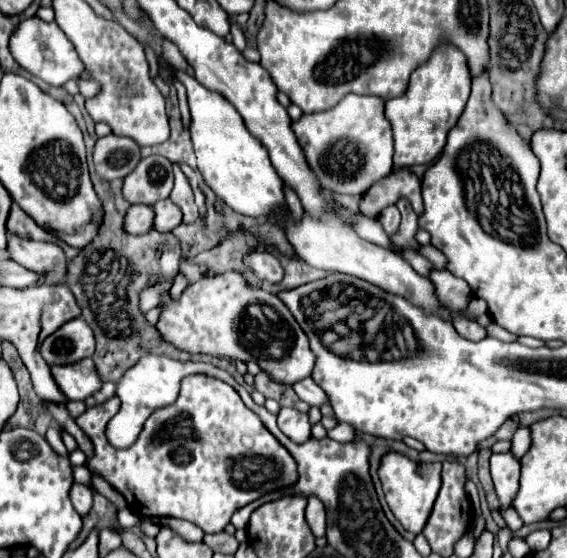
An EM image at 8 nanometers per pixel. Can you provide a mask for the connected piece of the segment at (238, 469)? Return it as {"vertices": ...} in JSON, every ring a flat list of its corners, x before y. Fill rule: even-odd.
{"vertices":[[191,374,191,376,183,378,179,398,177,398,173,404,165,406,165,408,157,408,157,410,145,420,145,424,143,424,143,432,139,434,137,442,135,442,133,446,125,448,125,450,117,450,117,448,113,448,113,446,107,442,107,438,105,438,105,421,107,426,108,421,119,411,120,404,120,399,117,396,114,396,105,403,99,404,99,406,87,408,87,410,85,410,75,422,83,428,83,432,91,438,91,442,93,442,93,446,95,446,95,456,89,460,89,470,101,474,101,476,103,476,113,488,117,488,117,490,125,496,129,510,131,510,133,514,137,514,137,516,145,516,145,518,163,518,163,516,169,516,169,518,181,518,181,520,189,520,189,522,197,524,205,534,215,534,215,532,225,530,225,526,229,524,233,512,239,510,241,506,245,506,245,504,249,504,249,502,261,498,263,494,267,494,267,492,271,492,271,490,275,490,275,488,281,488,281,486,293,484,293,482,297,480,297,468,295,468,295,460,291,458,291,454,289,454,289,452,287,452,287,450,285,450,285,448,283,448,283,446,281,446,281,444,279,444,279,442,277,442,277,440,275,440,275,438,263,428,263,422,261,422,261,420,259,420,259,418,257,418,257,416,255,416,255,414,243,404,243,400,239,398,239,394,237,394,229,384,223,384,221,380,215,380,215,378,211,378,211,376,203,376,203,374]]}

